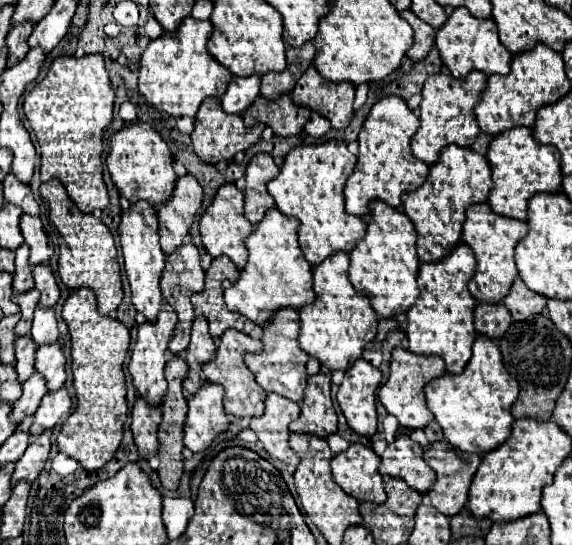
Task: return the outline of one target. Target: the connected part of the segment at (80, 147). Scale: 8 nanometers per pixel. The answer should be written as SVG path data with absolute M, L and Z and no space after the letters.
M100 53L84 55L80 59L78 57L54 59L46 77L24 99L24 115L40 143L42 181L50 181L52 177L60 179L70 199L82 213L92 213L94 209L108 207L108 189L106 183L102 181L102 131L112 121L112 107L114 107L114 91L110 87L110 79L104 69L104 57Z

